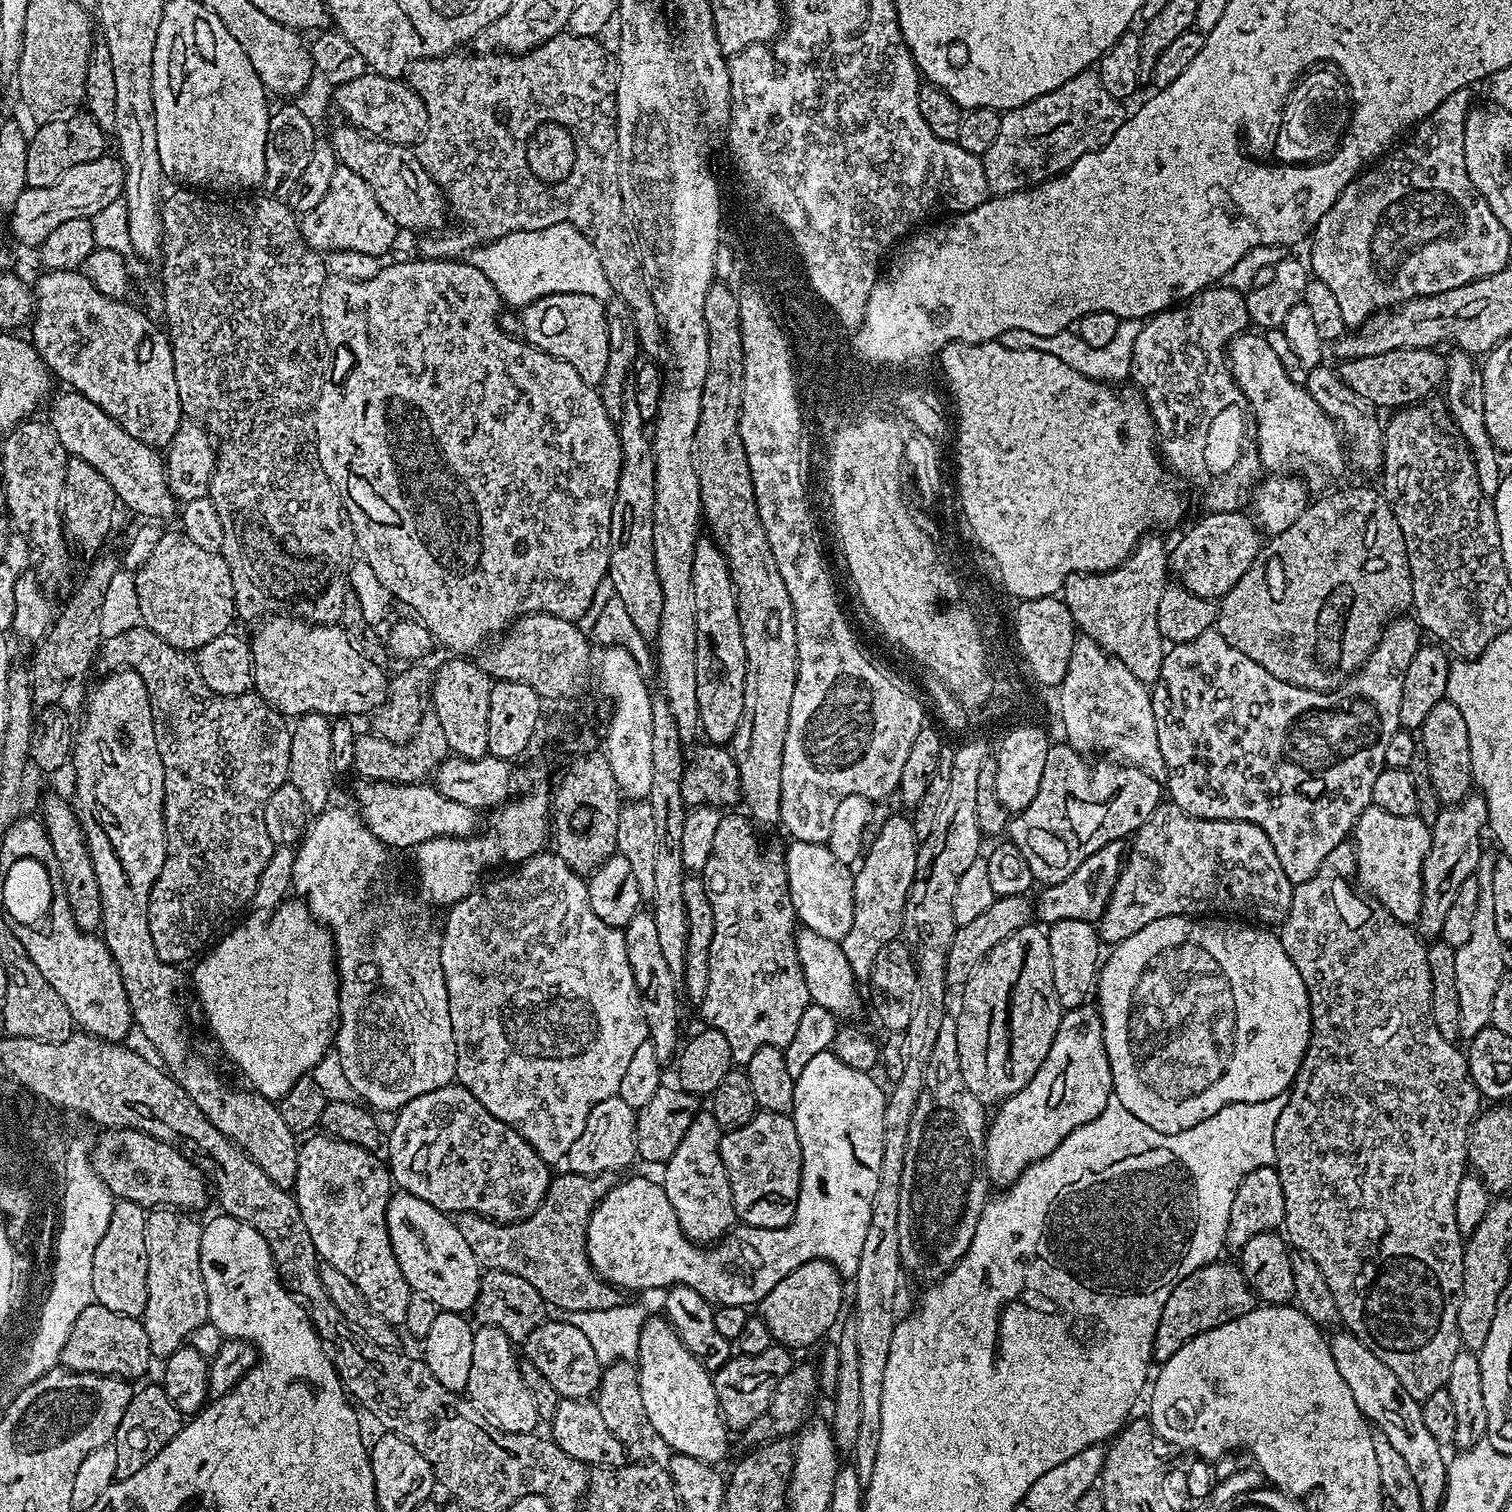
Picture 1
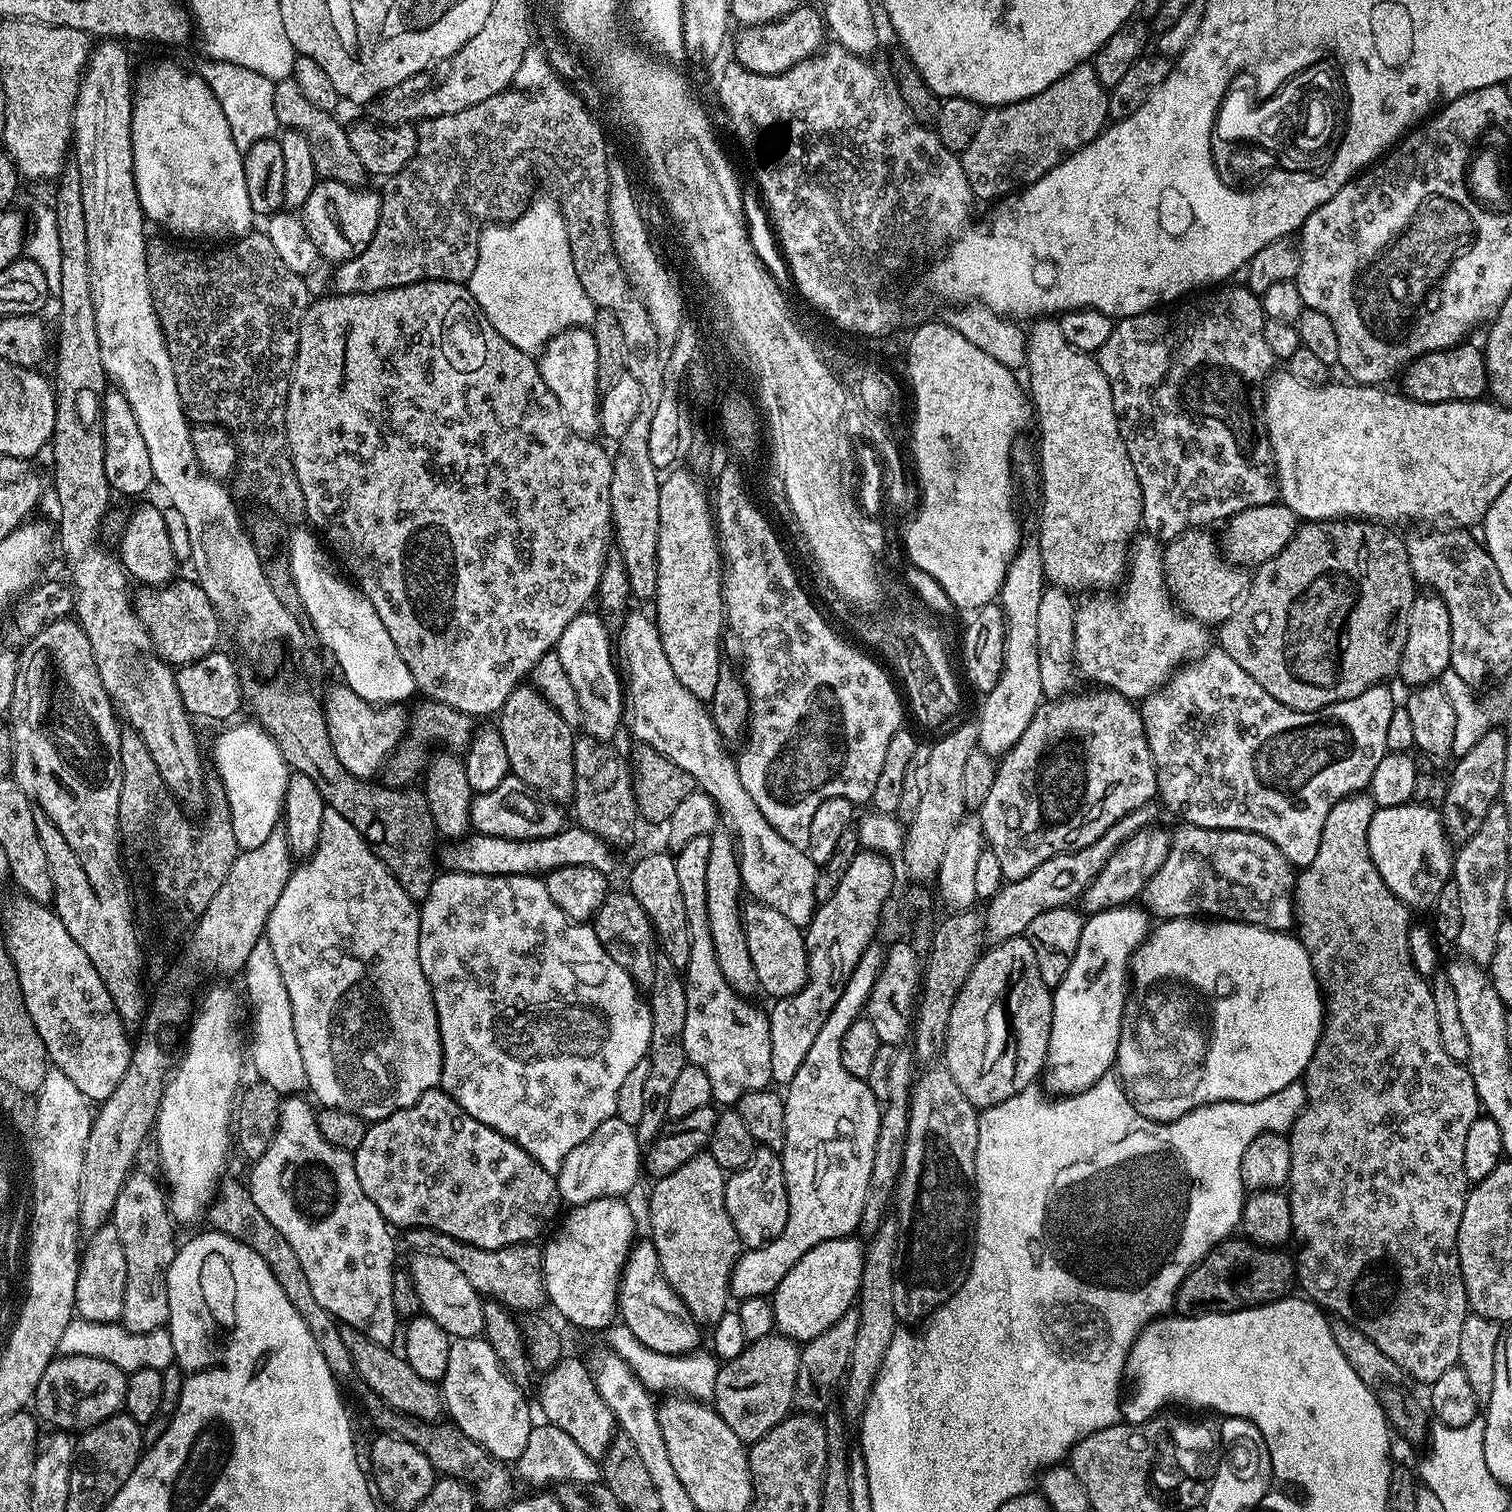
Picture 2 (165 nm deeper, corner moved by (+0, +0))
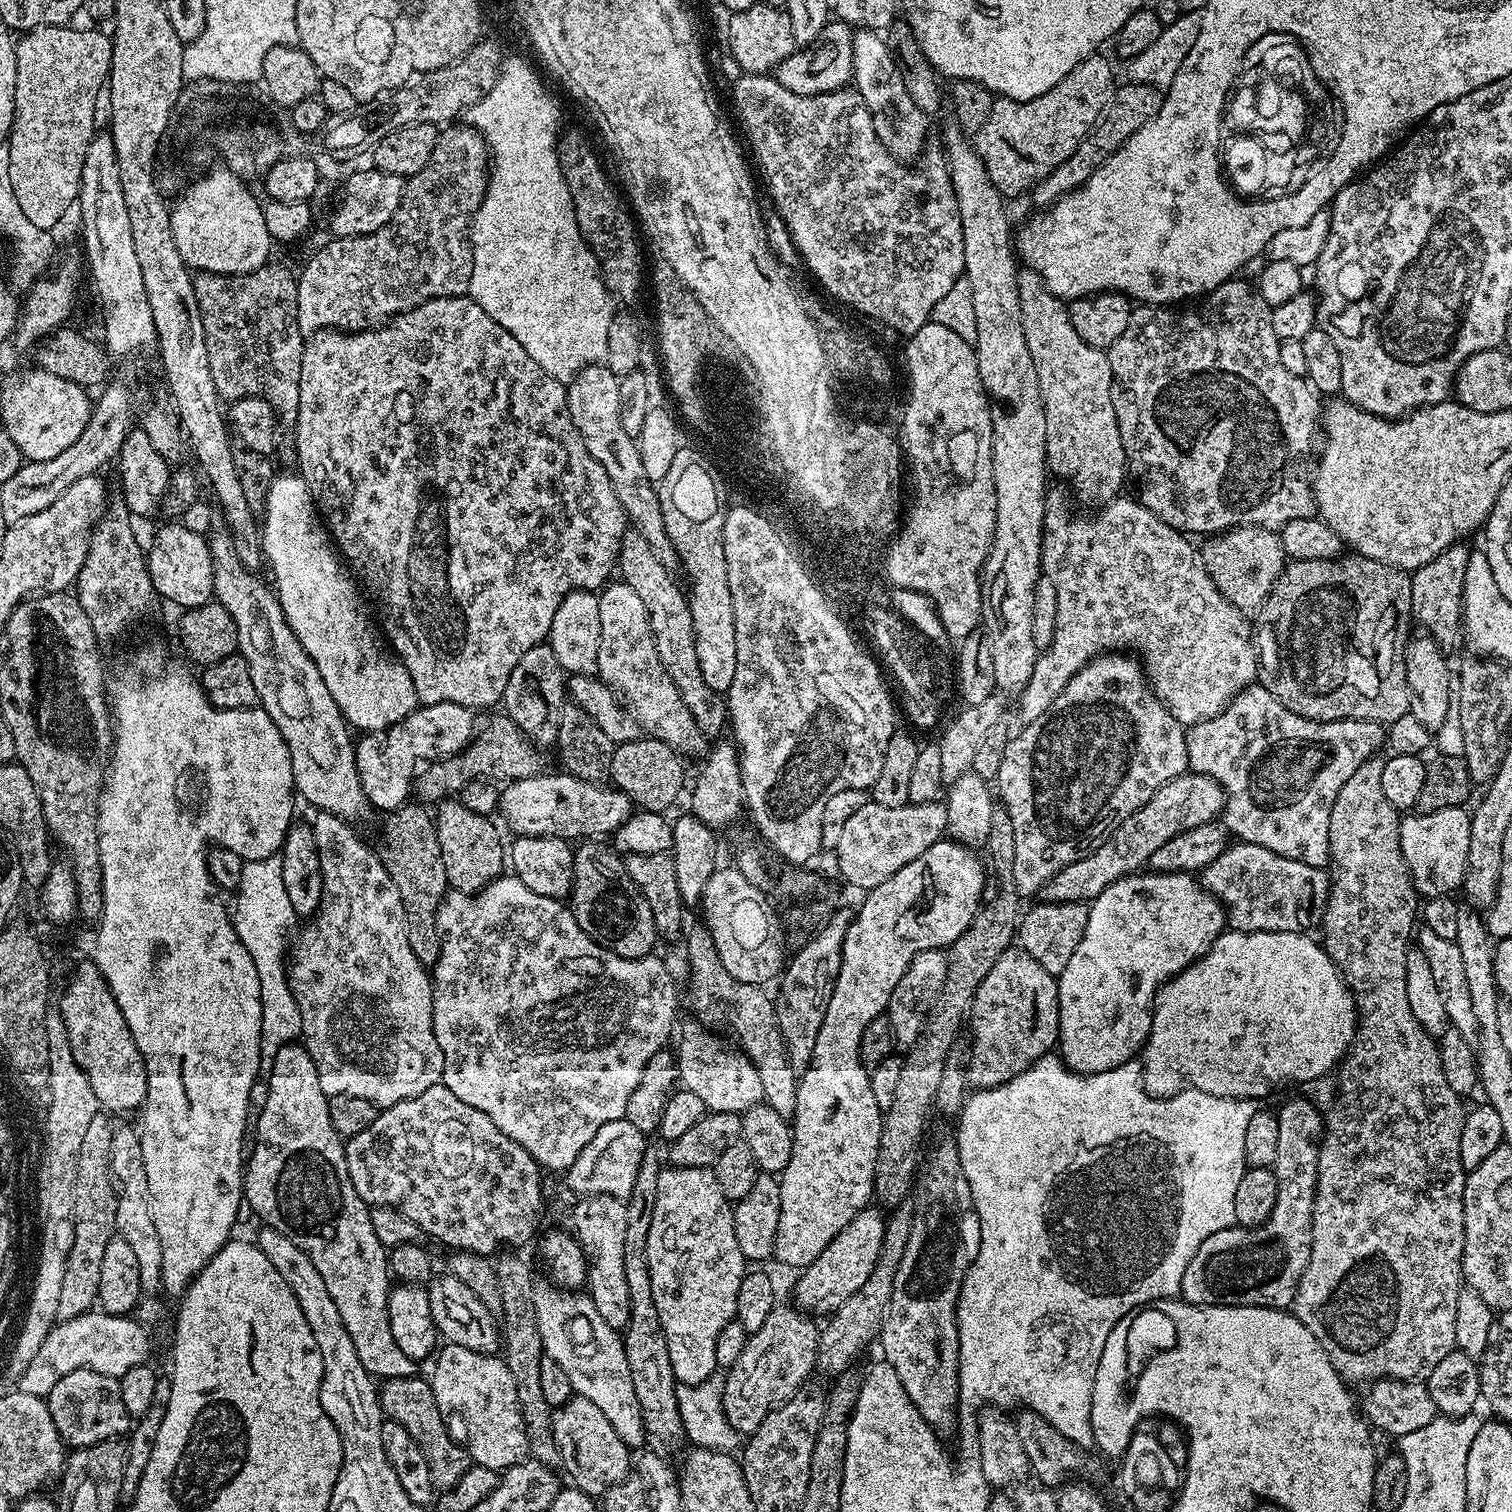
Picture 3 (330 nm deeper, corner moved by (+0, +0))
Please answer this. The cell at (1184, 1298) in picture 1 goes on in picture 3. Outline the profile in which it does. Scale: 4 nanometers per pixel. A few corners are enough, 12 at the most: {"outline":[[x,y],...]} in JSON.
{"outline":[[1307,1098],[1278,1122],[1276,1204],[1226,1226],[1188,1276],[1230,1308],[1293,1307],[1310,1262],[1326,1127]]}

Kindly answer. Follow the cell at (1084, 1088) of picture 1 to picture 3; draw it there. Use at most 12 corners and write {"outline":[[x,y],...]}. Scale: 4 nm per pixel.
{"outline":[[1144,870],[1091,901],[1058,972],[1058,1055],[1133,1059],[1156,992],[1226,912],[1195,875]]}

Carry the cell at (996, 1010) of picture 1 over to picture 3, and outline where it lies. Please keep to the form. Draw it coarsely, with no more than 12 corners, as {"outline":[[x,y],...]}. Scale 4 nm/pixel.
{"outline":[[1019,946],[976,988],[972,1056],[1003,1082],[1060,1039],[1058,980]]}

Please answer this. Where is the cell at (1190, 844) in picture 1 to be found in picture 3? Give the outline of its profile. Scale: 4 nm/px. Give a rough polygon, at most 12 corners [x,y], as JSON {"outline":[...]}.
{"outline":[[1229,843],[1202,883],[1238,932],[1300,932],[1319,868]]}

